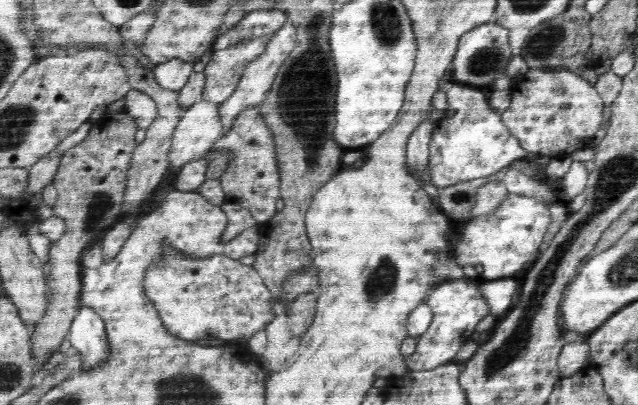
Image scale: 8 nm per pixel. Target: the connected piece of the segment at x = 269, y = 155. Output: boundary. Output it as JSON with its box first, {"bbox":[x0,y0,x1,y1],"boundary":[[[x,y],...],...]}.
{"bbox":[206,106,281,225],"boundary":[[[257,106],[249,107],[248,110],[243,110],[237,115],[232,126],[221,134],[206,153],[206,159],[210,162],[213,160],[213,153],[221,149],[232,153],[219,179],[226,201],[238,203],[241,207],[248,209],[260,225],[268,222],[278,211],[275,203],[281,197],[280,175],[273,134],[263,121],[261,110]]]}

